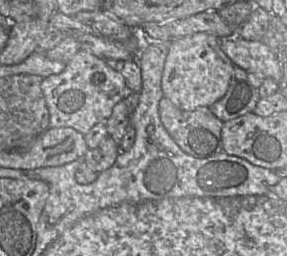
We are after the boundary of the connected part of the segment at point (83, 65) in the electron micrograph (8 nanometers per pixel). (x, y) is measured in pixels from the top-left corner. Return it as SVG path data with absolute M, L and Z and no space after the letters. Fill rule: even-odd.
M80 49L57 75L43 79L41 83L49 111L49 127L71 127L87 134L97 123L106 122L114 106L128 94L124 77L111 68L104 59Z

